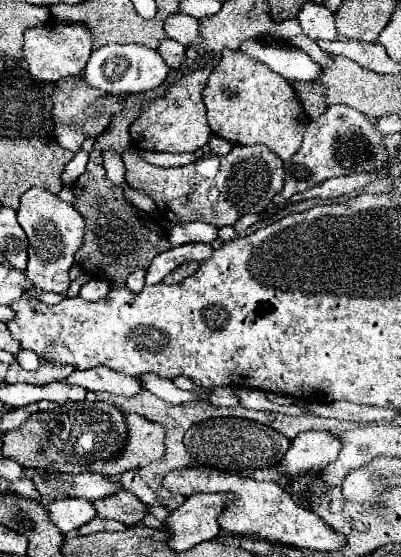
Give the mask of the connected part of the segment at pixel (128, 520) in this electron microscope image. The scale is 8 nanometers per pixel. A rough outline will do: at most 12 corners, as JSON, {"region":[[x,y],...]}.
{"region":[[126,490],[96,500],[100,518],[124,526],[142,522],[148,508]]}

